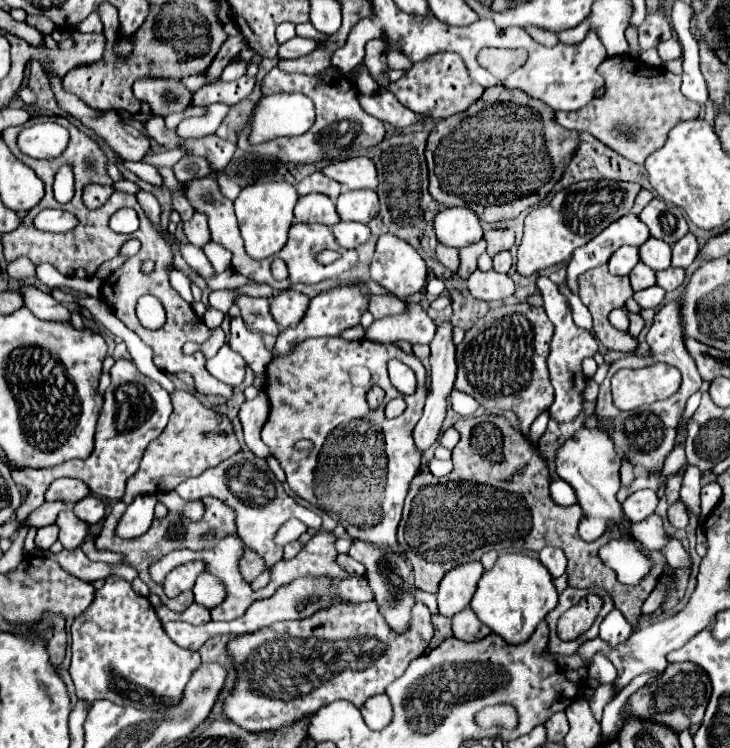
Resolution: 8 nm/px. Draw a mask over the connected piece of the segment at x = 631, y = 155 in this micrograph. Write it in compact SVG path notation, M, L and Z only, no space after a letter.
M624 54L606 58L598 72L606 82L604 96L594 98L576 112L554 112L554 118L568 130L592 134L602 144L636 164L644 164L652 152L664 146L674 124L700 114L700 106L692 104L692 100L680 92L680 76L674 76L664 68L648 66L642 60Z

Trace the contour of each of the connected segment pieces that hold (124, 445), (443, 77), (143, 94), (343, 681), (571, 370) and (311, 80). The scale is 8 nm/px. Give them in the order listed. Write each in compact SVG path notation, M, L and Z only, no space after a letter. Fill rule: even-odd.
M132 360L116 362L110 370L110 376L112 384L104 394L104 408L96 424L96 446L86 460L68 460L64 464L58 464L56 468L20 468L12 464L8 456L4 456L4 462L12 470L12 478L28 492L20 506L26 516L44 502L44 492L50 482L62 476L82 480L90 488L90 492L100 498L120 500L124 496L126 480L138 470L146 446L154 438L158 438L162 434L162 428L168 424L168 418L172 414L170 394L154 380L144 376Z
M452 52L436 54L428 62L412 66L412 70L408 70L400 80L390 82L384 90L393 93L401 104L413 112L432 118L450 118L456 112L464 112L464 108L482 94L482 88L468 76L462 58Z
M136 80L136 84L134 84L134 96L140 102L148 104L154 114L166 118L172 112L186 110L192 104L194 92L190 92L180 80ZM166 90L178 92L180 100L174 102L174 104L164 102L162 92L166 92Z
M364 602L358 606L334 606L328 610L320 610L310 618L270 624L260 632L244 634L228 644L228 650L238 664L238 684L234 694L226 700L224 712L238 726L248 728L250 732L260 732L280 728L302 716L310 716L324 704L340 698L350 700L360 708L366 698L382 694L390 682L400 678L410 660L424 654L432 636L432 616L428 606L422 602L412 608L412 628L404 636L390 632L376 608L376 602Z
M538 276L536 278L536 288L540 290L540 294L544 298L544 310L546 310L548 318L552 320L552 324L556 328L552 344L550 344L550 356L548 356L550 382L552 382L554 392L556 392L556 400L550 406L550 416L558 422L570 422L580 414L582 402L584 402L582 392L584 392L584 386L586 386L586 376L582 374L580 362L584 358L592 358L598 352L598 342L596 342L592 332L582 330L572 322L568 300L558 292L556 284L548 276Z
M274 66L264 76L264 80L260 84L260 92L262 92L262 98L276 94L276 92L300 92L300 94L308 96L316 106L316 122L306 134L302 134L298 138L272 140L272 142L260 144L260 146L250 144L250 140L248 140L250 124L246 124L244 128L240 128L236 132L240 150L270 154L282 162L308 164L308 162L318 162L318 160L332 160L332 158L336 158L336 152L344 152L344 148L346 150L360 150L360 148L374 146L384 138L384 124L380 120L376 120L374 116L368 116L364 112L364 108L360 108L360 102L358 102L360 92L338 68L328 68L320 74L306 76L306 74L286 74L278 66ZM286 158L294 158L294 160L286 160Z

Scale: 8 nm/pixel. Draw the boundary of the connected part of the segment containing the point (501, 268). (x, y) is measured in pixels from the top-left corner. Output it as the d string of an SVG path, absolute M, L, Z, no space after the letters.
M500 252L494 256L494 270L500 272L500 274L508 274L512 266L512 260L510 260L510 252Z

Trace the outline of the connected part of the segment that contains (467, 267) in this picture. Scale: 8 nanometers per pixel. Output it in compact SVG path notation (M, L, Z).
M484 238L480 242L472 244L472 246L460 248L460 268L458 268L458 276L468 278L476 270L476 260L478 260L478 256L484 250L486 250L486 240Z

